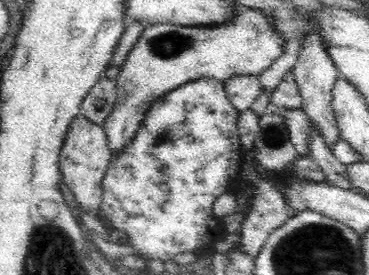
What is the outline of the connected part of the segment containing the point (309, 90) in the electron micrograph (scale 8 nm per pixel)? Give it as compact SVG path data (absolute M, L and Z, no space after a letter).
M315 30L314 32L305 33L305 41L303 42L299 59L292 69L292 74L294 74L298 90L300 90L300 95L303 99L301 108L318 128L324 144L331 149L337 141L341 140L338 128L336 127L336 118L332 111L332 89L334 89L334 85L336 85L340 75L335 62L328 56L328 47L326 47L326 42L322 40L320 32Z

